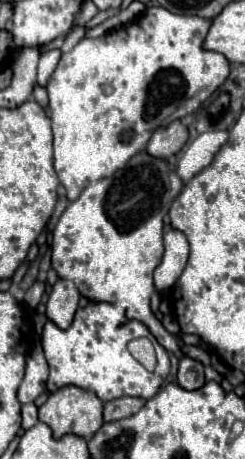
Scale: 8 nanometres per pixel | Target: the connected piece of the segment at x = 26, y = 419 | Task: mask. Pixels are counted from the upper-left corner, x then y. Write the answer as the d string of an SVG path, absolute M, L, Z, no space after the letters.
M34 403L22 405L22 427L30 429L36 423L38 423L38 407Z

